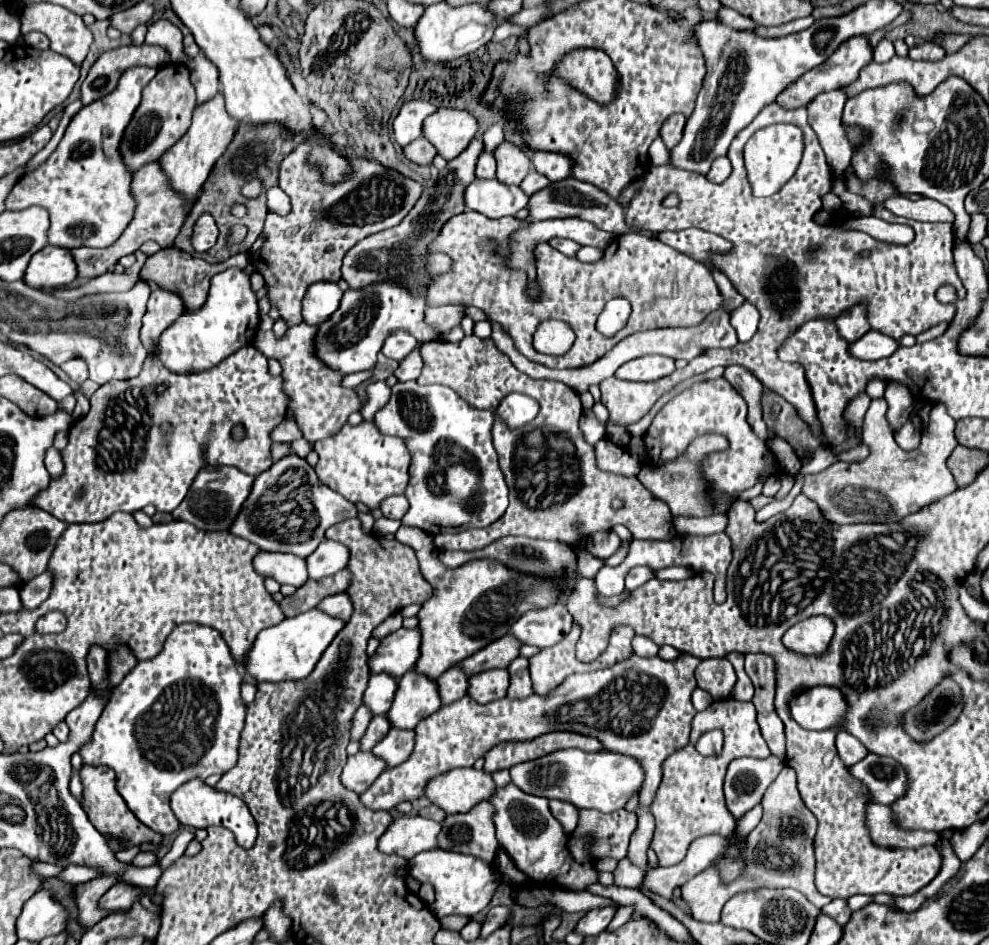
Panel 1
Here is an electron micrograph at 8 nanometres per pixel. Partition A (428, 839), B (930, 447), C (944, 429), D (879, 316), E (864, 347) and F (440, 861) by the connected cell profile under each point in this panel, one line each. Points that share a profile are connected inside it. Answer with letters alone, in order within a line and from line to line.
A
B C
D
E
F

